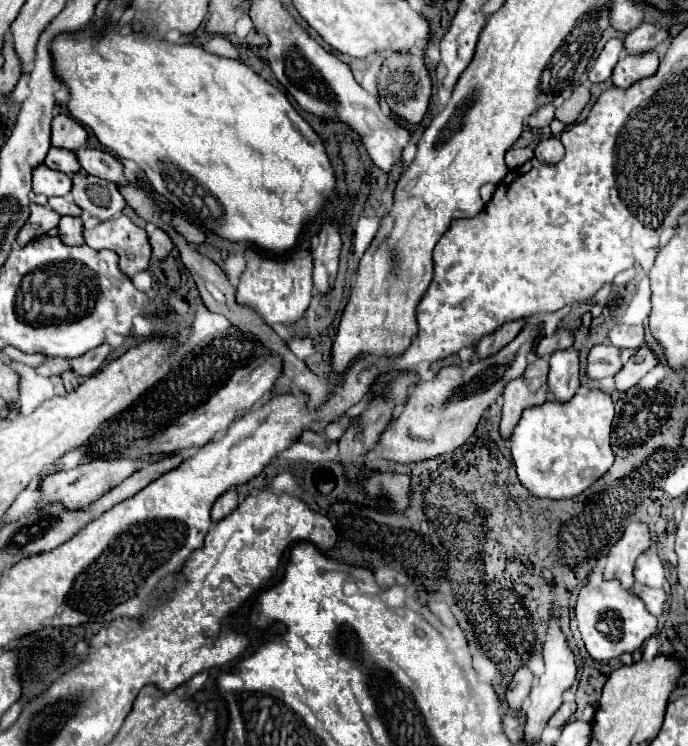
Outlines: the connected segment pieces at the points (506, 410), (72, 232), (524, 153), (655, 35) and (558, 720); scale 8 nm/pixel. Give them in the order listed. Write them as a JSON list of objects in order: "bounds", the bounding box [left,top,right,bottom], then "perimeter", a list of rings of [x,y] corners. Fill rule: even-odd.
[{"bounds":[501,359,549,441],"perimeter":[[[535,359],[529,363],[521,377],[507,383],[503,391],[505,403],[501,417],[501,435],[505,441],[509,441],[525,409],[537,407],[547,401],[547,371],[549,363],[545,359]]]},{"bounds":[59,217,85,245],"perimeter":[[[61,217],[59,237],[67,245],[85,245],[81,217]]]},{"bounds":[507,147,533,169],"perimeter":[[[525,147],[525,149],[511,149],[511,151],[507,153],[507,167],[509,167],[509,169],[519,167],[521,163],[529,161],[531,157],[533,157],[533,149],[529,149],[529,147]]]},{"bounds":[625,23,669,53],"perimeter":[[[641,23],[637,29],[625,35],[625,51],[627,53],[643,53],[655,49],[659,43],[669,39],[669,31],[653,25],[653,23]]]},{"bounds":[549,703,577,727],"perimeter":[[[563,703],[563,705],[557,709],[557,713],[549,719],[549,727],[563,727],[563,725],[571,719],[571,715],[575,713],[575,709],[577,709],[575,703]]]}]

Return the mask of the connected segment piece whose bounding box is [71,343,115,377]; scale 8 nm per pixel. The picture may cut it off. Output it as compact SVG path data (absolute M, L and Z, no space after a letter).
M103 343L103 345L99 345L99 347L95 347L95 351L85 353L85 355L81 355L81 357L73 359L73 361L71 361L71 367L73 367L73 371L75 371L79 377L91 377L91 375L95 375L95 373L101 369L101 365L103 365L105 359L113 353L113 349L115 349L115 347L111 347L109 343Z

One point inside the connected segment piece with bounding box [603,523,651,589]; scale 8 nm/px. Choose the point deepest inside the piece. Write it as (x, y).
(621, 559)

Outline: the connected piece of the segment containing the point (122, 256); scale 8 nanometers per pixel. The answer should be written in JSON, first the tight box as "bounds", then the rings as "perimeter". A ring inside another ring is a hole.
{"bounds":[85,215,151,275],"perimeter":[[[121,215],[117,219],[109,219],[109,221],[103,221],[99,223],[97,227],[93,229],[85,229],[85,239],[87,239],[87,245],[93,247],[93,249],[111,249],[119,255],[119,265],[121,269],[127,273],[127,275],[137,275],[141,271],[147,271],[149,269],[149,261],[151,261],[151,245],[147,241],[147,233],[145,229],[137,227],[129,217]]]}

